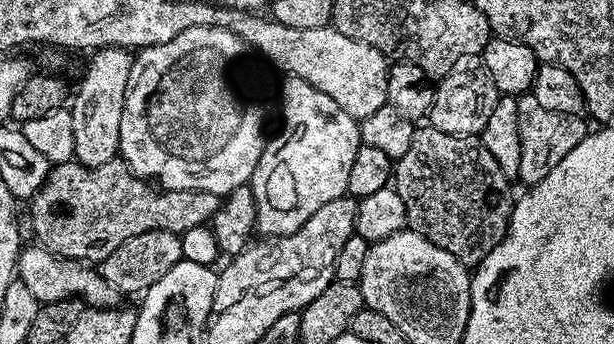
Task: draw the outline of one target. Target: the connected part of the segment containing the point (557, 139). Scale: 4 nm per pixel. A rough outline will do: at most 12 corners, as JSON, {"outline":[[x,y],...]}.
{"outline":[[519,94],[518,181],[546,179],[590,132],[579,113]]}

